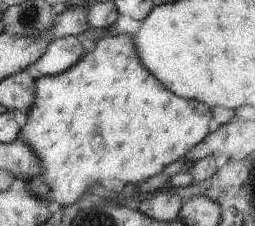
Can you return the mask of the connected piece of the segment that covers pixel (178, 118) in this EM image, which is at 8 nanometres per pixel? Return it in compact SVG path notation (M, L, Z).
M118 34L104 36L104 38L96 42L96 46L92 52L86 52L79 62L76 62L69 70L63 71L61 74L55 76L42 76L35 80L35 92L34 104L32 108L28 110L27 121L20 130L20 136L18 140L26 142L26 146L32 150L32 154L36 154L38 162L42 164L42 174L30 178L30 180L24 180L21 183L21 187L30 190L32 196L38 196L46 202L57 202L60 206L71 206L78 199L82 198L86 194L90 184L94 182L102 182L105 180L119 180L125 185L133 184L138 185L142 182L156 176L163 172L164 168L173 162L180 159L184 160L187 156L187 152L194 149L194 146L198 146L208 134L210 134L210 120L212 118L211 108L206 104L188 99L182 99L169 92L162 84L144 68L144 64L140 62L138 58L138 52L136 52L136 46L134 46L134 40L132 35Z

